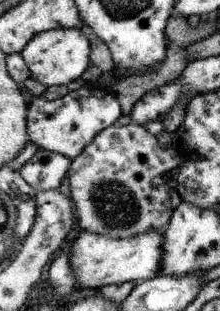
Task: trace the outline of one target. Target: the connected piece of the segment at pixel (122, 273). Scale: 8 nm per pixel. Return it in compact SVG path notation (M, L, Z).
M164 229L152 230L135 235L134 238L110 238L94 232L81 230L76 241L71 244L73 265L78 281L78 289L90 289L98 292L99 289L120 285L126 282L139 283L159 276L162 271L165 243Z

